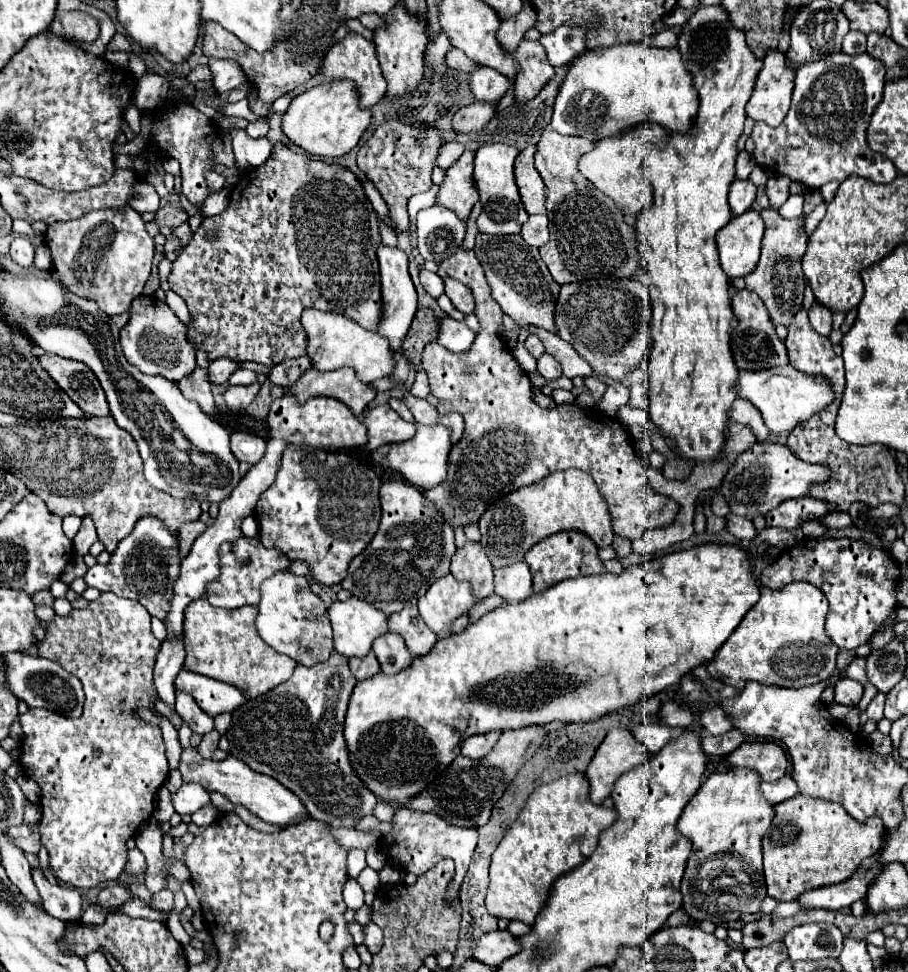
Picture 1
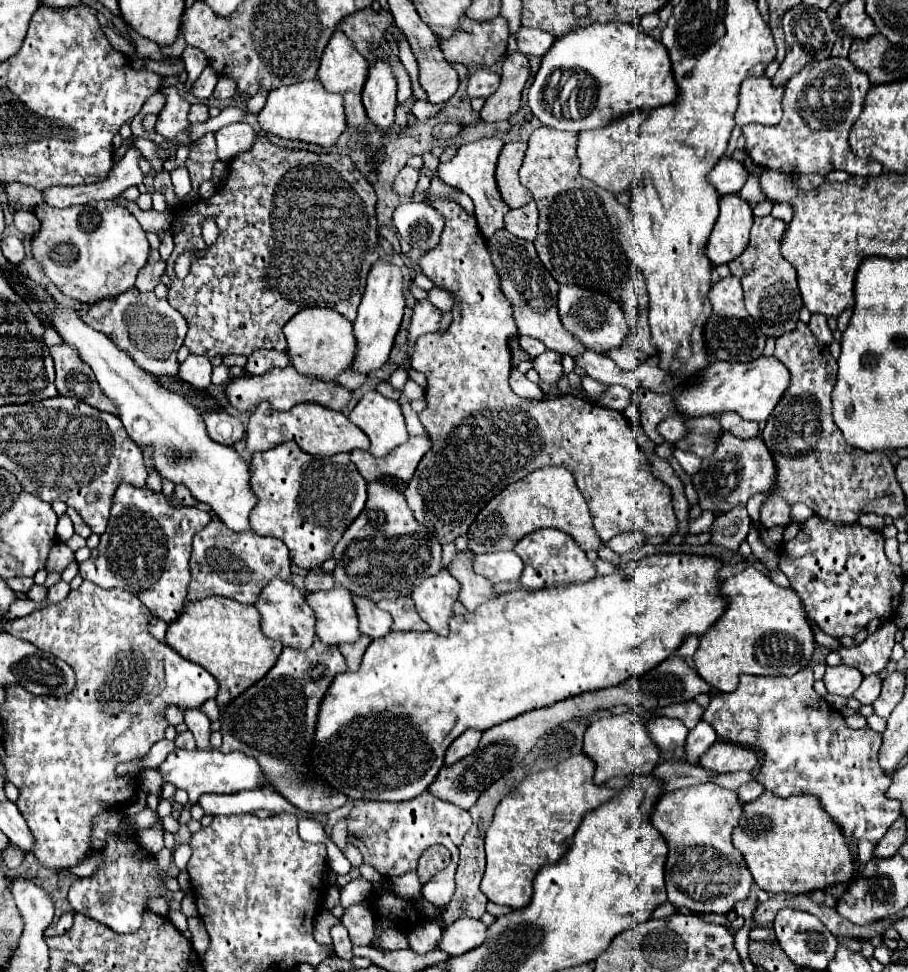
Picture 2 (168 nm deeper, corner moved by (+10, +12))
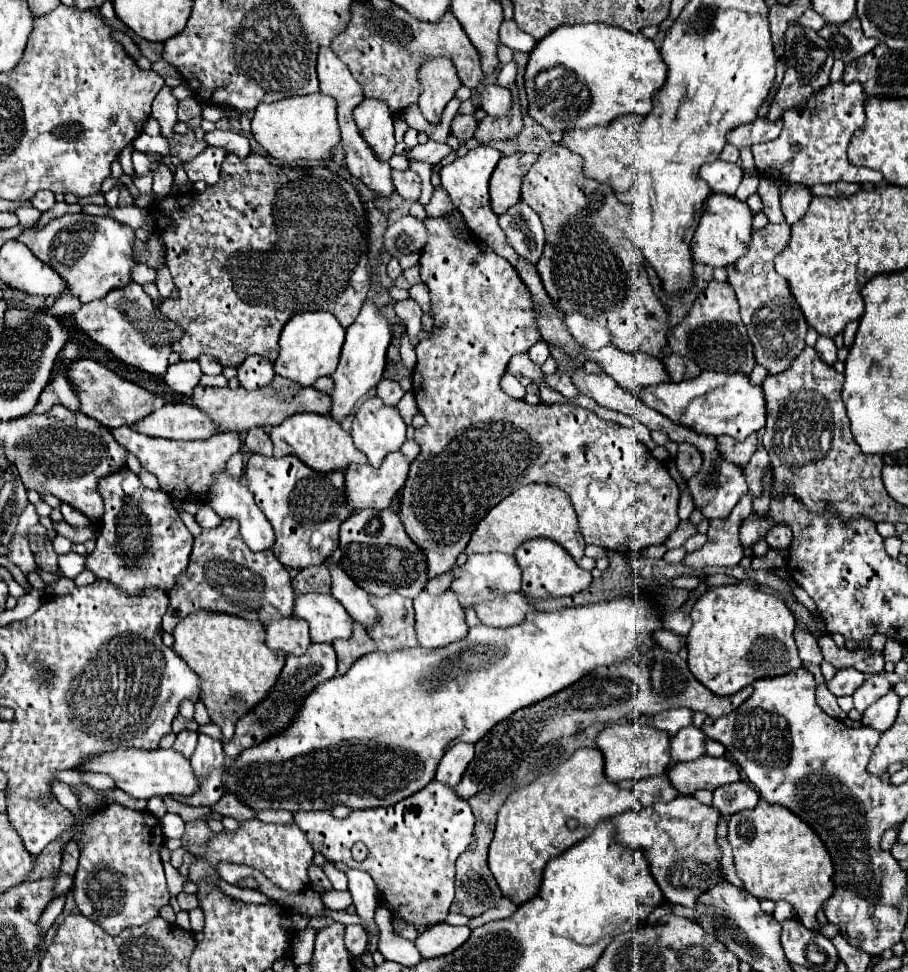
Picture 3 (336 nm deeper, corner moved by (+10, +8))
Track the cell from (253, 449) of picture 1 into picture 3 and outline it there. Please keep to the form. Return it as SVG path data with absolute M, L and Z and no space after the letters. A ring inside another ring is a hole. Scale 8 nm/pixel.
M162 405L148 417L130 425L134 431L148 437L164 437L164 439L208 439L212 433L216 435L216 427L202 411L190 405Z

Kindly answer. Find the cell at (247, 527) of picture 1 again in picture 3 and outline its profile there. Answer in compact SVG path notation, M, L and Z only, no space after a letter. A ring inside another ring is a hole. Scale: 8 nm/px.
M228 471L224 473L218 473L214 477L214 485L212 485L212 491L208 493L206 497L206 505L212 507L222 519L228 519L228 517L236 517L240 521L240 533L246 541L246 545L252 549L252 551L268 551L272 549L274 541L276 541L276 535L274 535L274 529L272 525L268 523L268 519L264 517L264 513L258 509L258 505L254 503L254 495L248 491L248 487L244 487L240 481L232 479L228 475Z

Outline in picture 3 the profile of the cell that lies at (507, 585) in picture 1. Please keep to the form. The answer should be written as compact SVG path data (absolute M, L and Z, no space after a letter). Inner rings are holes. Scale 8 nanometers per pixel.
M480 553L480 555L472 555L468 557L468 561L462 567L454 567L452 569L452 583L450 583L450 591L456 593L462 609L474 607L474 603L478 601L490 601L494 597L498 597L500 593L508 593L508 591L520 591L521 588L521 571L514 557L504 555L504 553Z

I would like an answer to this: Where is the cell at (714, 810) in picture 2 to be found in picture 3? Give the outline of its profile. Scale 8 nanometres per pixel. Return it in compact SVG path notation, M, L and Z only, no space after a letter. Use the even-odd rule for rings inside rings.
M678 795L670 803L656 803L648 809L648 815L636 819L636 811L628 811L608 821L616 829L616 841L634 851L642 851L650 873L660 885L664 897L670 903L696 907L696 897L716 883L720 869L720 851L716 847L716 823L720 813L714 807L700 805L694 797Z

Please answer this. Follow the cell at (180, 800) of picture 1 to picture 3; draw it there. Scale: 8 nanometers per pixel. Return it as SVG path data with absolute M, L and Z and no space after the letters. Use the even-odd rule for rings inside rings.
M166 813L160 819L160 825L162 825L162 831L164 831L166 839L182 839L184 837L184 821L182 821L180 815Z

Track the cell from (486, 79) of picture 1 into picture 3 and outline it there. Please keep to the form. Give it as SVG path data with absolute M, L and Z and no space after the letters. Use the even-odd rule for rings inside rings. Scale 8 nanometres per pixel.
M486 85L480 105L486 111L486 115L490 115L490 117L498 119L498 117L508 115L508 111L512 107L510 89L504 89L500 85Z

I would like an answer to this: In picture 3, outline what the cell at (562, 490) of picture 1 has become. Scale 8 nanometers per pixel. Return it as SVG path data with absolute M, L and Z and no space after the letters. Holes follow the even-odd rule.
M524 485L512 495L508 495L502 503L498 503L494 509L488 511L488 515L478 523L476 531L470 537L470 543L466 547L466 555L474 553L488 553L488 551L500 551L506 555L514 555L514 549L534 537L544 537L556 541L560 547L564 547L574 559L580 559L584 555L584 539L578 529L578 519L574 513L574 507L562 491L556 491L556 487L548 485Z

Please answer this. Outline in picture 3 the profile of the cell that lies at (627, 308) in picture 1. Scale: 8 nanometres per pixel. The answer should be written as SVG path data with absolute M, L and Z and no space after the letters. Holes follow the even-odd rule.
M566 313L564 323L576 343L580 343L580 347L584 349L600 349L610 343L608 331L604 331L604 327L600 327L598 323L582 317L580 313Z

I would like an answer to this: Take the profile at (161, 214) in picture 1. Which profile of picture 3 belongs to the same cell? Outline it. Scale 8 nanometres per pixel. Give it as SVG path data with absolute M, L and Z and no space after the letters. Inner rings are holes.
M162 161L154 167L154 187L152 191L156 195L168 195L172 191L172 185L174 185L174 175L172 171L168 169L168 165L164 165Z

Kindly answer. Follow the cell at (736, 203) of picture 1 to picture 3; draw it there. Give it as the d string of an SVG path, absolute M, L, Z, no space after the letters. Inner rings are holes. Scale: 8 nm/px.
M714 161L700 167L700 177L710 185L712 191L734 195L742 181L742 167L736 163Z

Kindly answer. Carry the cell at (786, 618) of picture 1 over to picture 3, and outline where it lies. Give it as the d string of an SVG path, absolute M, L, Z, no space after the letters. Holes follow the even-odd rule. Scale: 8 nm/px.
M744 579L736 585L722 585L722 587L712 587L708 589L692 607L690 619L692 619L692 629L690 629L690 651L688 651L688 669L692 675L708 687L716 695L734 695L736 691L744 689L746 685L766 679L766 677L776 677L784 675L788 671L794 671L800 667L800 657L798 649L794 643L794 615L786 607L786 603L774 595L766 595L756 589L756 581Z

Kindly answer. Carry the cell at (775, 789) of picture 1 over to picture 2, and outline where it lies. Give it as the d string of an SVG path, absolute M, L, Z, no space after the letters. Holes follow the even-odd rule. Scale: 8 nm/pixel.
M750 779L748 783L744 783L744 785L738 789L738 797L740 797L742 803L754 801L754 799L758 799L762 793L764 793L764 787L762 787L756 779Z

